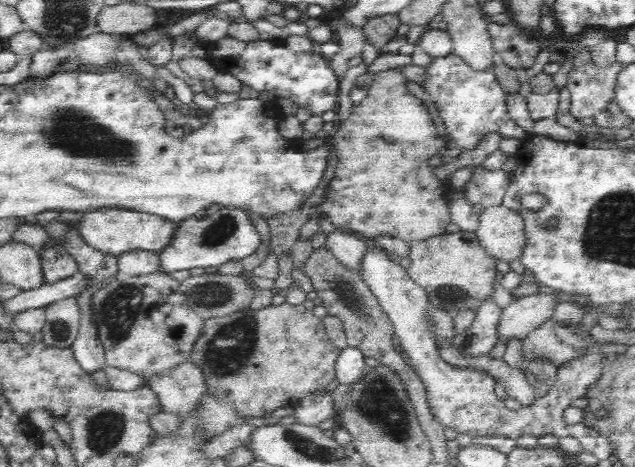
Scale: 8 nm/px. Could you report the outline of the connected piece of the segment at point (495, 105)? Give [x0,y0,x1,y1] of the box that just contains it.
[422,53,528,155]

